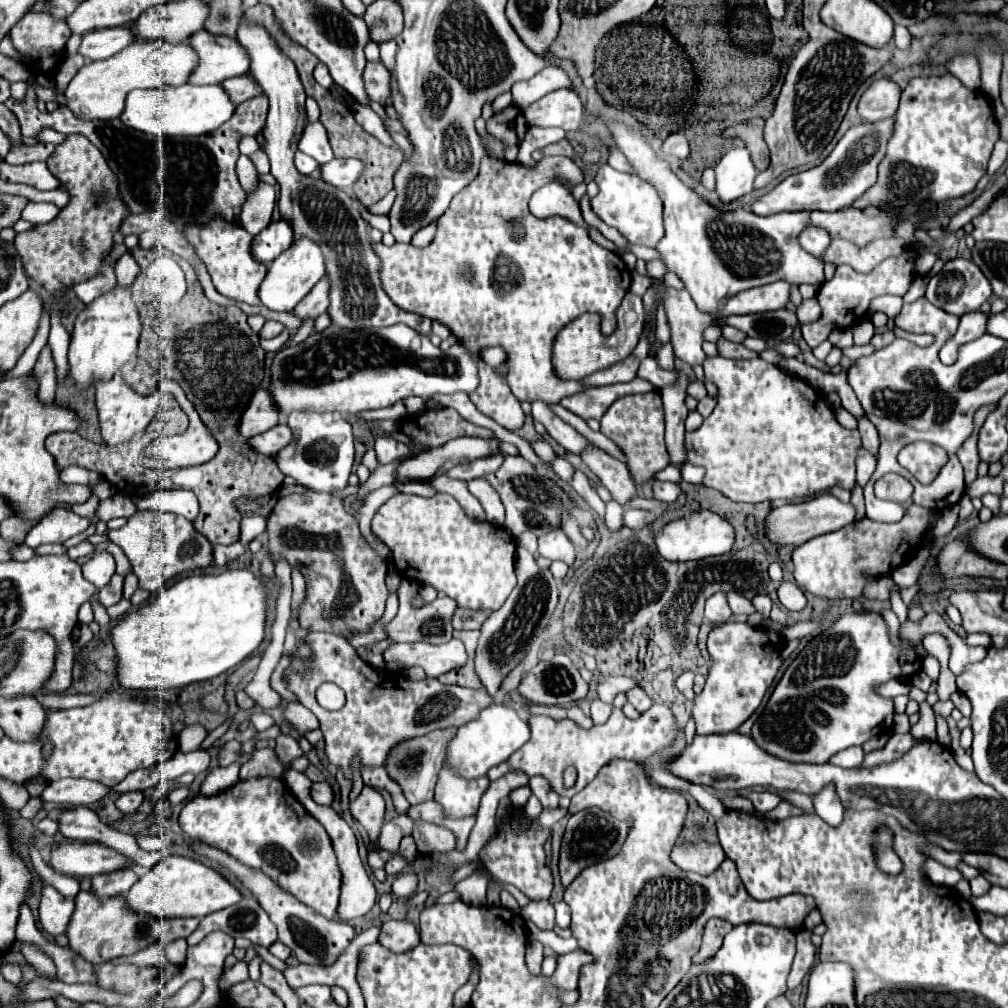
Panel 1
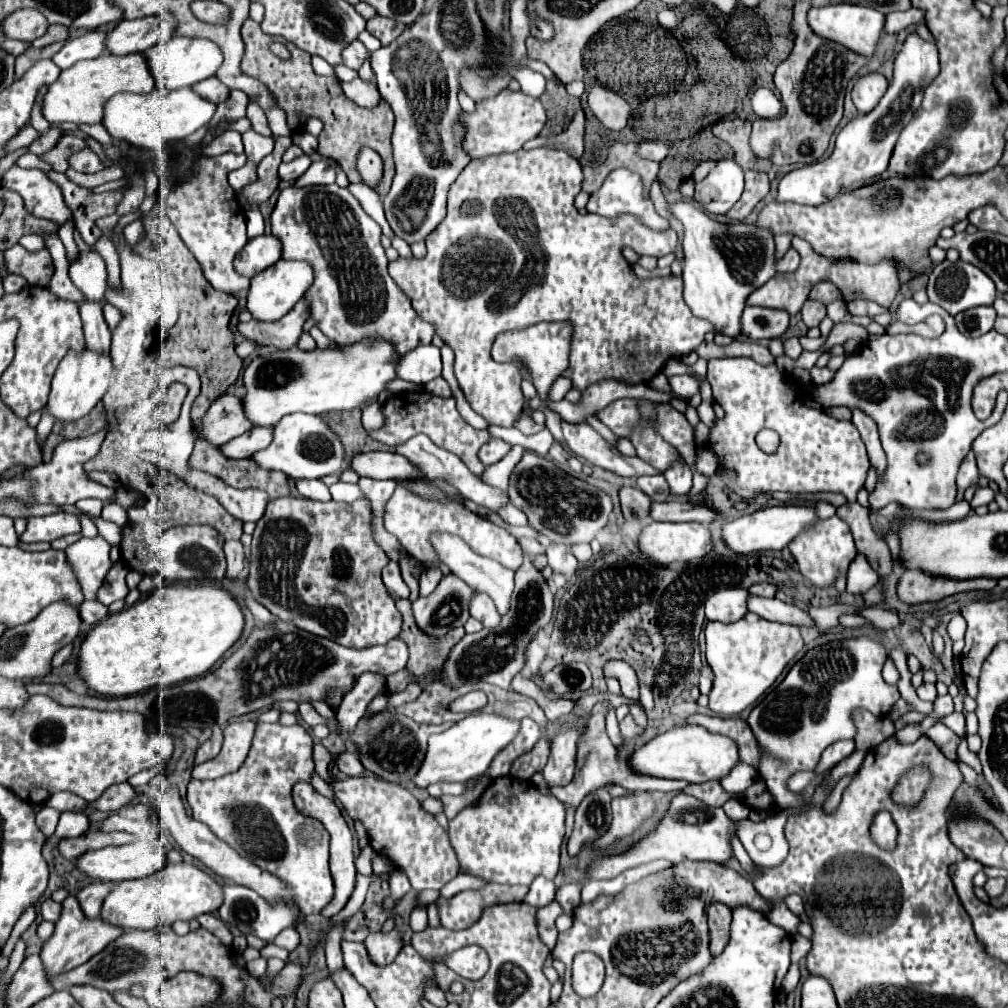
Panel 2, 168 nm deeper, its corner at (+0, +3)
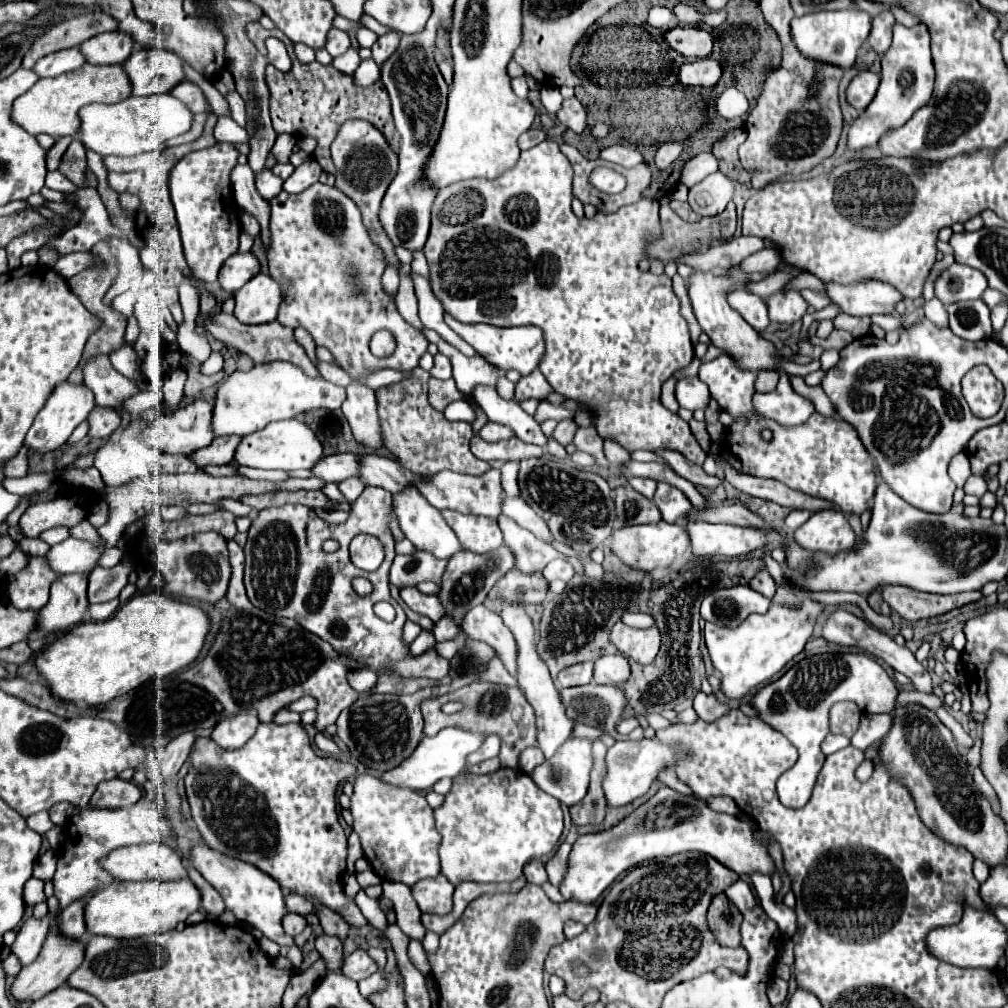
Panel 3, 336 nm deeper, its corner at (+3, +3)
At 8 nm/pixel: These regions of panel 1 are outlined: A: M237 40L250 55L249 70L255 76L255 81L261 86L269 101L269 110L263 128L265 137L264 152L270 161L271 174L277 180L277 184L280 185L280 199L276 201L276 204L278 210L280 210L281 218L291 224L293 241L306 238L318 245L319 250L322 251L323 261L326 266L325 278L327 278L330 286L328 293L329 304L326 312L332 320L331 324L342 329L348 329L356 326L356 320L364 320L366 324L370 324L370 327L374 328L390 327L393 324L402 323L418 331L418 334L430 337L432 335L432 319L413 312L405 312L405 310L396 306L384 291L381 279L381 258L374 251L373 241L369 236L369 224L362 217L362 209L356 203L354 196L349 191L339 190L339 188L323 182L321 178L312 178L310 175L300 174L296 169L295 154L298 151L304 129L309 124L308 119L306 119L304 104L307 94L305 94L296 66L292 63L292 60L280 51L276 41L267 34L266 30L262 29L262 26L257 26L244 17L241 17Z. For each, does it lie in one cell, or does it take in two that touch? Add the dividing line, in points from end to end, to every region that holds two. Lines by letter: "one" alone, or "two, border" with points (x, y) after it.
A: one

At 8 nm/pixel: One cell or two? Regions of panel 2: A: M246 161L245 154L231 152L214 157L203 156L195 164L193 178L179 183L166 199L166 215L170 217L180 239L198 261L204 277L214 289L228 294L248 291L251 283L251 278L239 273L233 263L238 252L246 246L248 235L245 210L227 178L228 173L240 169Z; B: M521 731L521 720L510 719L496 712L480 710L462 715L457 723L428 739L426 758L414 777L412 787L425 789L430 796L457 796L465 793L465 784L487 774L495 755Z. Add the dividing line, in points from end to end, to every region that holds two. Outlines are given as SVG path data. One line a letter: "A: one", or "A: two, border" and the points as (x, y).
A: one
B: two, border (464, 784), (456, 781), (441, 781), (424, 788)

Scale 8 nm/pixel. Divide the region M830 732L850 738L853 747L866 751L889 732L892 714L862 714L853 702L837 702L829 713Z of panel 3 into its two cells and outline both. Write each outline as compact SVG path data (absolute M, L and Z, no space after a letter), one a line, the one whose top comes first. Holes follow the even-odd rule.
M837 702L829 713L830 732L853 737L859 728L862 711L853 702Z
M861 714L859 728L850 737L850 745L864 752L873 743L880 742L891 725L892 714Z

